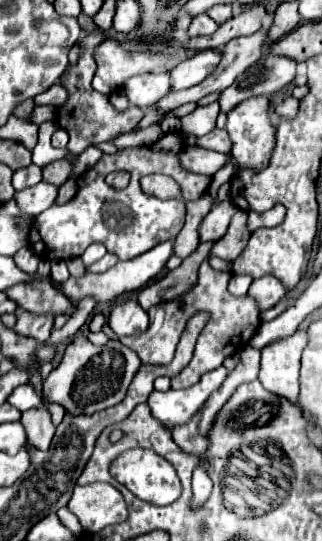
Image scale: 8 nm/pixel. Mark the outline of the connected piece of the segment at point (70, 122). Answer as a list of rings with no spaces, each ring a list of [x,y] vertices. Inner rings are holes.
[[[100,30],[88,32],[86,36],[82,36],[78,40],[78,48],[80,48],[80,56],[76,64],[68,64],[64,76],[62,76],[62,86],[68,92],[68,100],[66,104],[62,104],[60,108],[56,108],[56,116],[58,116],[58,126],[62,126],[68,134],[70,134],[70,142],[68,142],[68,150],[76,156],[80,152],[84,152],[88,146],[96,146],[102,142],[110,142],[120,134],[130,132],[144,116],[144,110],[138,106],[128,106],[126,110],[116,110],[110,104],[110,98],[104,94],[98,94],[90,84],[96,72],[96,58],[94,52],[96,48],[106,40],[106,34]]]

